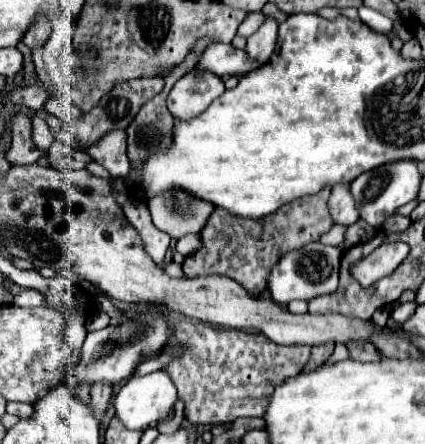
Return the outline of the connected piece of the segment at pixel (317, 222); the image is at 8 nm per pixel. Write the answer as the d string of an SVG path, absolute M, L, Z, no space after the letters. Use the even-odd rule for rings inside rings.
M324 186L318 194L310 198L298 198L298 202L290 202L278 208L274 214L264 216L260 226L256 228L256 220L244 224L242 218L234 218L224 210L216 210L210 214L204 230L200 232L202 248L194 254L186 256L182 270L186 276L204 276L204 274L222 274L234 278L238 284L246 288L250 296L260 296L266 290L266 278L276 260L288 250L300 248L312 240L320 240L324 232L334 226L328 210L330 186ZM256 250L260 250L256 254Z

